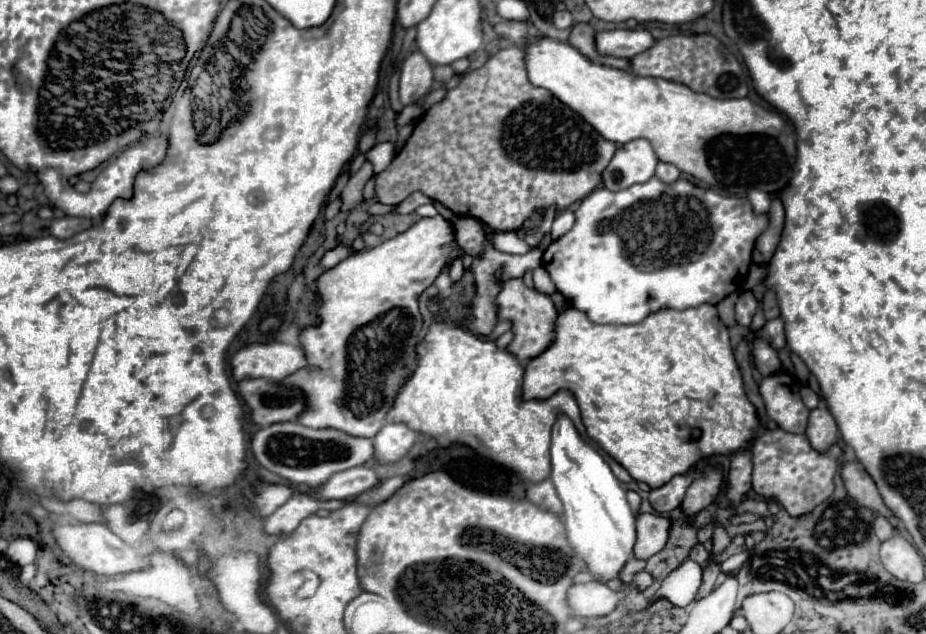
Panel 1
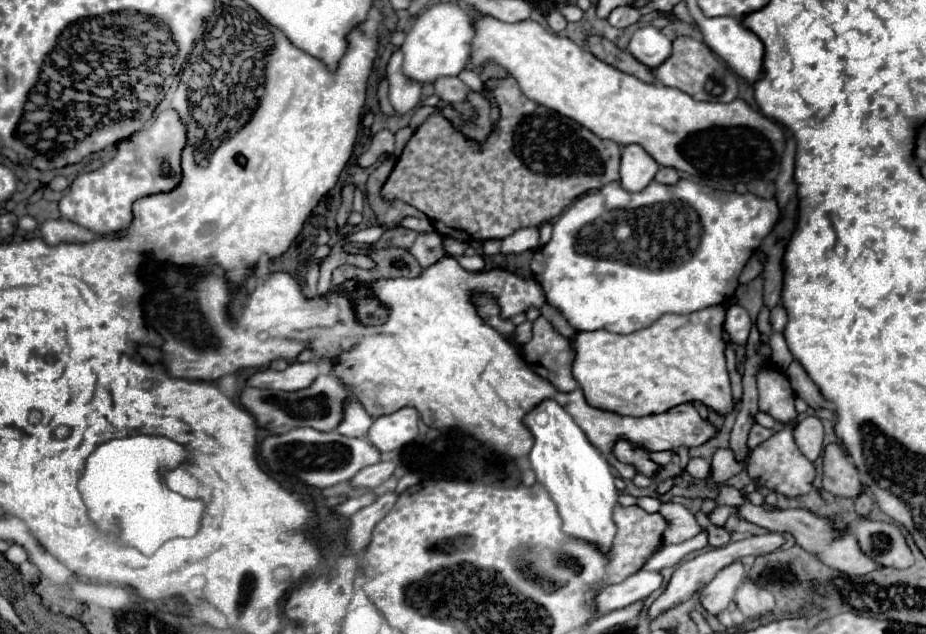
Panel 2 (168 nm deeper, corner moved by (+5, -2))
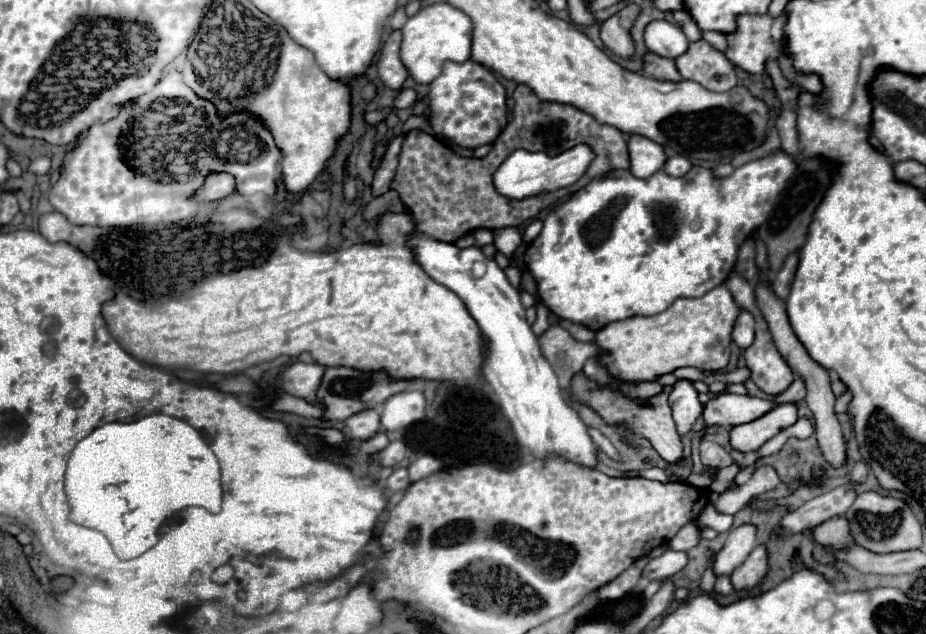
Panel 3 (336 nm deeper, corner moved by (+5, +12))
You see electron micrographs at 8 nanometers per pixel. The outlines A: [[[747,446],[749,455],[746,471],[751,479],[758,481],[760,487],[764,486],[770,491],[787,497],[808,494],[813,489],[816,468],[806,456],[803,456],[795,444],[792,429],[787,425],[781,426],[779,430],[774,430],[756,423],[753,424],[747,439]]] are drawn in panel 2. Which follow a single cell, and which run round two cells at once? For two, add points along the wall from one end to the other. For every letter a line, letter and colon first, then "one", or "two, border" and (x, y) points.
A: two, border (778, 431), (759, 443), (750, 453)

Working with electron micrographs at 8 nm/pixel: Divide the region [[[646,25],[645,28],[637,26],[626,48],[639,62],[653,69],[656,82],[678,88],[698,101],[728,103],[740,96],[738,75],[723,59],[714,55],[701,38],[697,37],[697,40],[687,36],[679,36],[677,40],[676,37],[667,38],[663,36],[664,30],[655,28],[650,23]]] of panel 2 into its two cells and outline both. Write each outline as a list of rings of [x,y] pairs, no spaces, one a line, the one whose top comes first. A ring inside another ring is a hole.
[[[650,23],[646,25],[645,28],[637,26],[626,48],[645,66],[657,68],[671,57],[673,38],[663,36],[664,30],[655,28]]]
[[[679,36],[677,40],[676,37],[673,38],[671,57],[657,68],[652,69],[656,82],[678,88],[698,101],[728,103],[740,96],[738,75],[728,67],[723,59],[714,55],[714,52],[699,37],[697,40],[687,38],[687,36]]]

